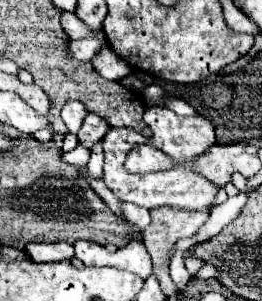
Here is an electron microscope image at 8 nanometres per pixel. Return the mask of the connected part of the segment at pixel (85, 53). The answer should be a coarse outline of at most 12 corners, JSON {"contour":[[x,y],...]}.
{"contour":[[96,37],[69,42],[69,56],[89,62],[98,53]]}

